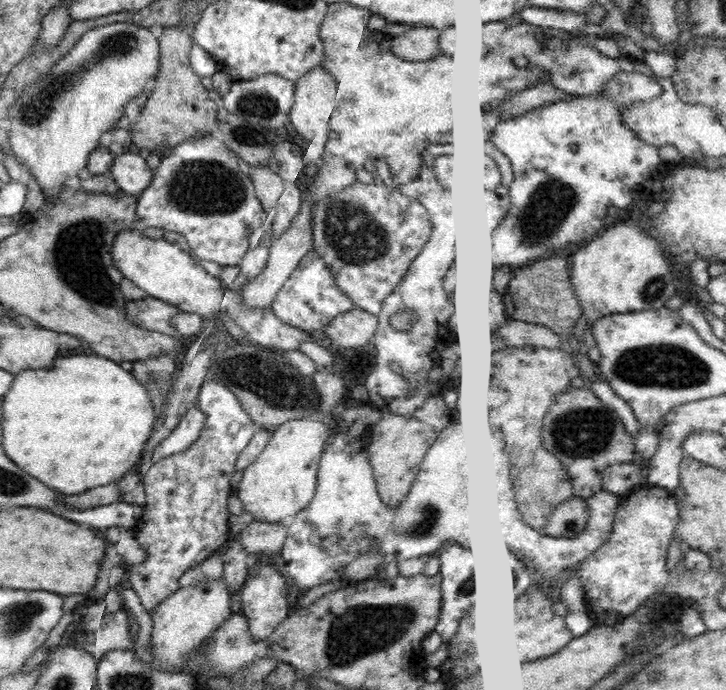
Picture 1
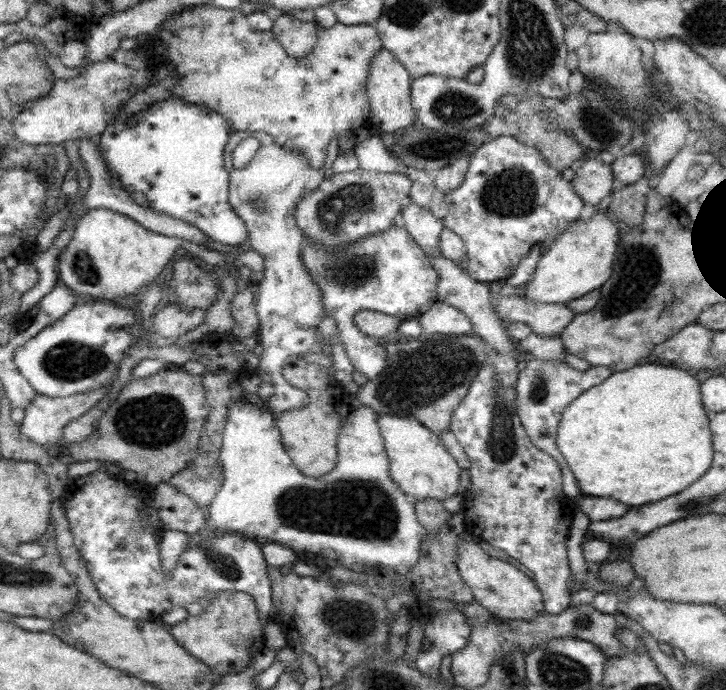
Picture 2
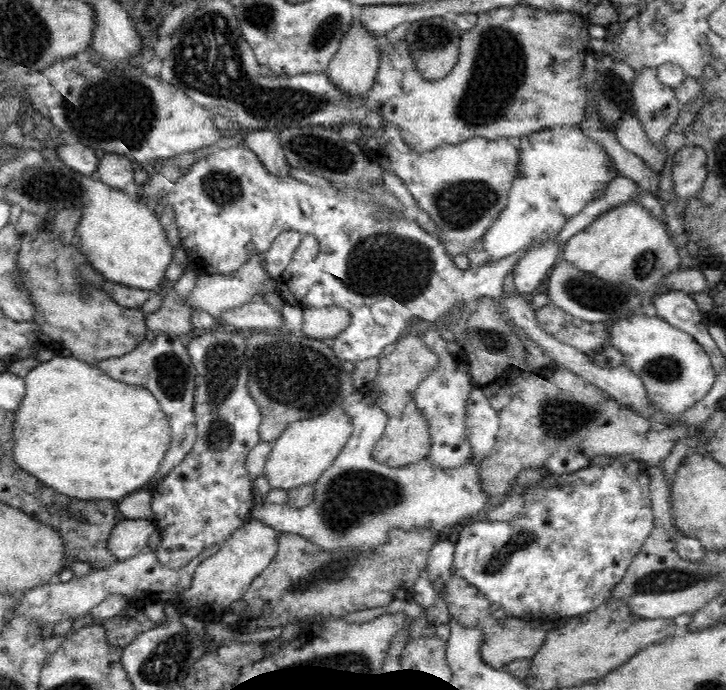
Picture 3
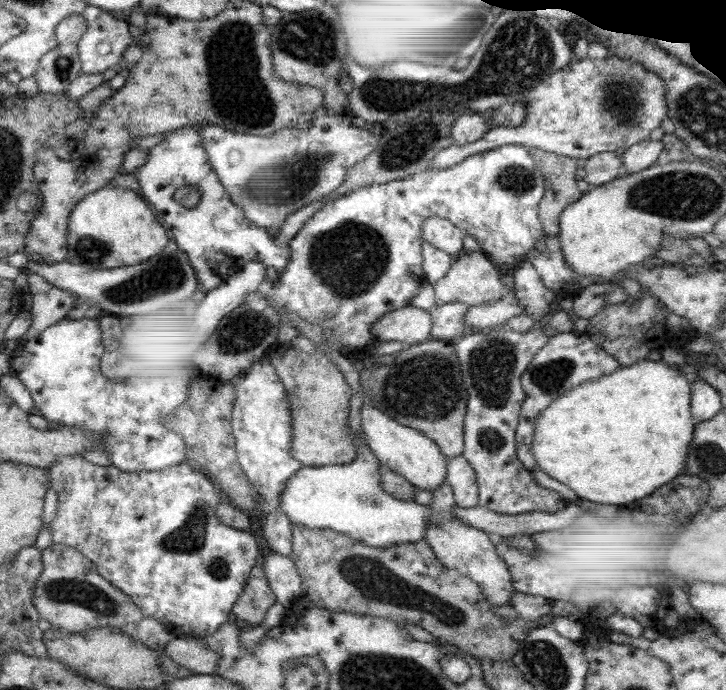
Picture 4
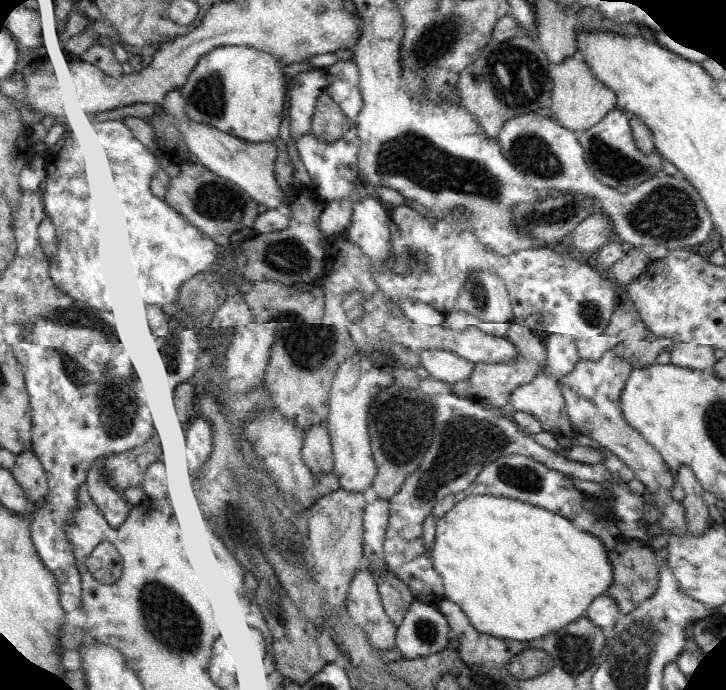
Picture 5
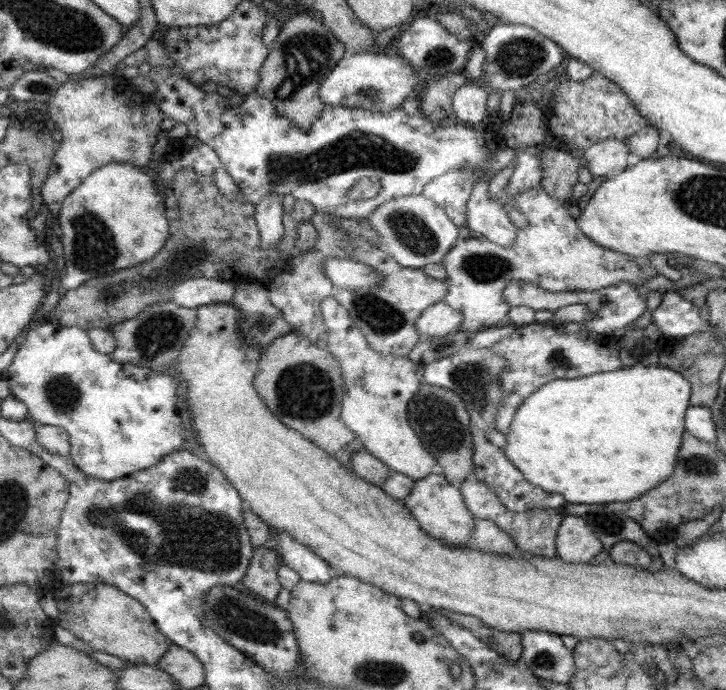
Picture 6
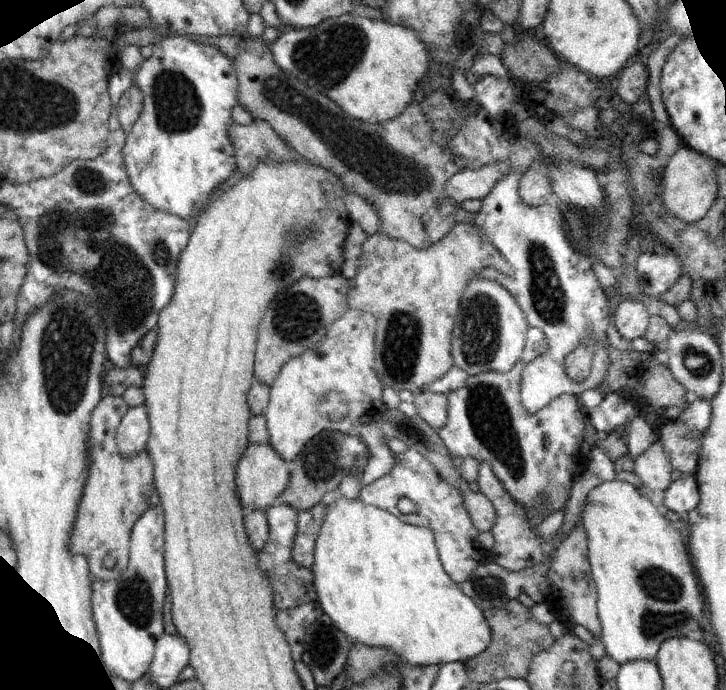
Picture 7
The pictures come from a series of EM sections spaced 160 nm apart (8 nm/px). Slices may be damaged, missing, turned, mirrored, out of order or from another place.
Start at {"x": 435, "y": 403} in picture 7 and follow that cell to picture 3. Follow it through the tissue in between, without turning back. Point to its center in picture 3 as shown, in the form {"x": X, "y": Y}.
{"x": 320, "y": 323}

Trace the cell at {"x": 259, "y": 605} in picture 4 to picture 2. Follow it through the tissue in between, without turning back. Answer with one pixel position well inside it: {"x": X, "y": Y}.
{"x": 229, "y": 634}

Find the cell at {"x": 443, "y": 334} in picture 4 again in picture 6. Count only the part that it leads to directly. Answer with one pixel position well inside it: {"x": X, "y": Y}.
{"x": 553, "y": 253}

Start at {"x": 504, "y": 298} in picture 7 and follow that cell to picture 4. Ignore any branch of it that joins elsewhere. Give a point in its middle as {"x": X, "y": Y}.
{"x": 441, "y": 234}

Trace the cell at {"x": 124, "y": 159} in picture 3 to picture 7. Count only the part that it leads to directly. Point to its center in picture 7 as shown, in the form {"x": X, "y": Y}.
{"x": 652, "y": 466}

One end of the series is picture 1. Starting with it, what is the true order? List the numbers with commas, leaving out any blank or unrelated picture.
1, 2, 3, 4, 5, 6, 7

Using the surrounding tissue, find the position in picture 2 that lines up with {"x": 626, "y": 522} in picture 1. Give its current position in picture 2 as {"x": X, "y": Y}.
{"x": 111, "y": 511}

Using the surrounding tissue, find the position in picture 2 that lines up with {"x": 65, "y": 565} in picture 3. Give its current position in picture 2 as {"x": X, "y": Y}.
{"x": 651, "y": 570}

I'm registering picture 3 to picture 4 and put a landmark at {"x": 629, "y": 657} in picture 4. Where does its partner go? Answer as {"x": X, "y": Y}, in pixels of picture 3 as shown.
{"x": 87, "y": 652}

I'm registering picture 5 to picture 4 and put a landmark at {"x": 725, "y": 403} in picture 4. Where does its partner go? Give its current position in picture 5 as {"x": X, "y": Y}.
{"x": 629, "y": 617}

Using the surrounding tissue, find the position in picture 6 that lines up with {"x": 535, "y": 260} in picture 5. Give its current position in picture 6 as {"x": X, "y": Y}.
{"x": 444, "y": 173}

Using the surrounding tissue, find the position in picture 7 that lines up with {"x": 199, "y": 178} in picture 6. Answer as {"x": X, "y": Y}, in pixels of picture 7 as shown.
{"x": 433, "y": 122}

